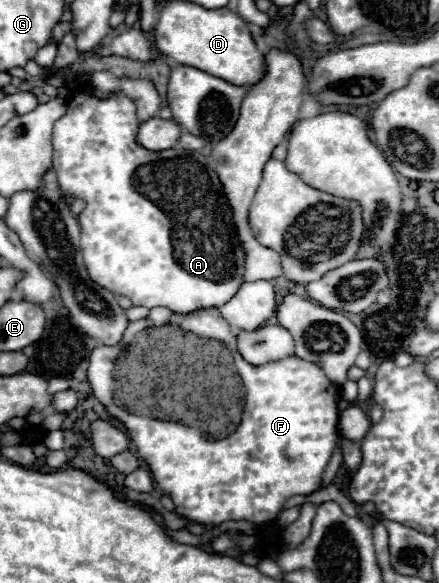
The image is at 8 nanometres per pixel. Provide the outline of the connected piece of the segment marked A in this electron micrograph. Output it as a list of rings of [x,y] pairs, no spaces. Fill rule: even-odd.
[[[86,88],[70,98],[68,112],[54,124],[54,170],[62,194],[86,200],[86,208],[78,220],[88,276],[102,288],[130,298],[134,306],[166,306],[180,314],[210,306],[218,308],[226,304],[244,282],[244,252],[236,238],[232,210],[220,180],[200,152],[178,148],[152,152],[142,148],[136,142],[138,126],[140,120],[136,118],[136,106],[130,98],[114,94],[106,100],[98,100]]]

